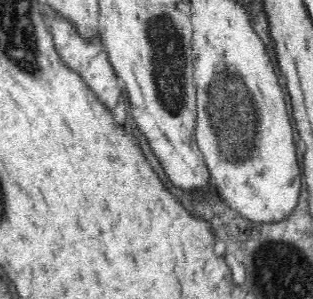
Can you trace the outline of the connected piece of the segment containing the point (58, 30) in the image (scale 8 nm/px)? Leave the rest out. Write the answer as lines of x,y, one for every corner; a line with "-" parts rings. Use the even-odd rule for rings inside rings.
60,16
50,21
49,24
51,24
49,30
52,36
52,46
55,47
56,56
60,62
63,62
68,70
73,70
72,74
79,75
84,86
87,86
89,92
92,92
92,96
96,98
96,102
112,111
120,102
118,96
121,94
121,88
117,85
119,80
116,79
115,69
107,59
107,51
104,50
101,36
97,36
95,40
80,40
71,22
66,22

